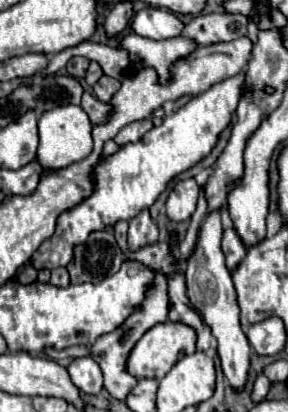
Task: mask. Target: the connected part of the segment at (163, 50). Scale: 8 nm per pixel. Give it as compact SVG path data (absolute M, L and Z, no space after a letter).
M128 33L126 39L122 39L120 47L124 47L130 53L134 71L140 71L142 67L154 67L158 71L160 83L166 83L170 79L168 67L176 59L190 55L196 49L196 43L190 43L190 39L182 37L154 41L136 33Z

